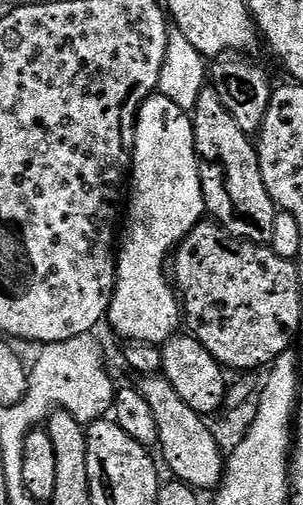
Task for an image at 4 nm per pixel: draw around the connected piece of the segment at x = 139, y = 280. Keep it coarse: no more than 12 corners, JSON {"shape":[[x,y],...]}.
{"shape":[[147,97],[109,325],[181,325],[169,258],[205,217],[195,128]]}

